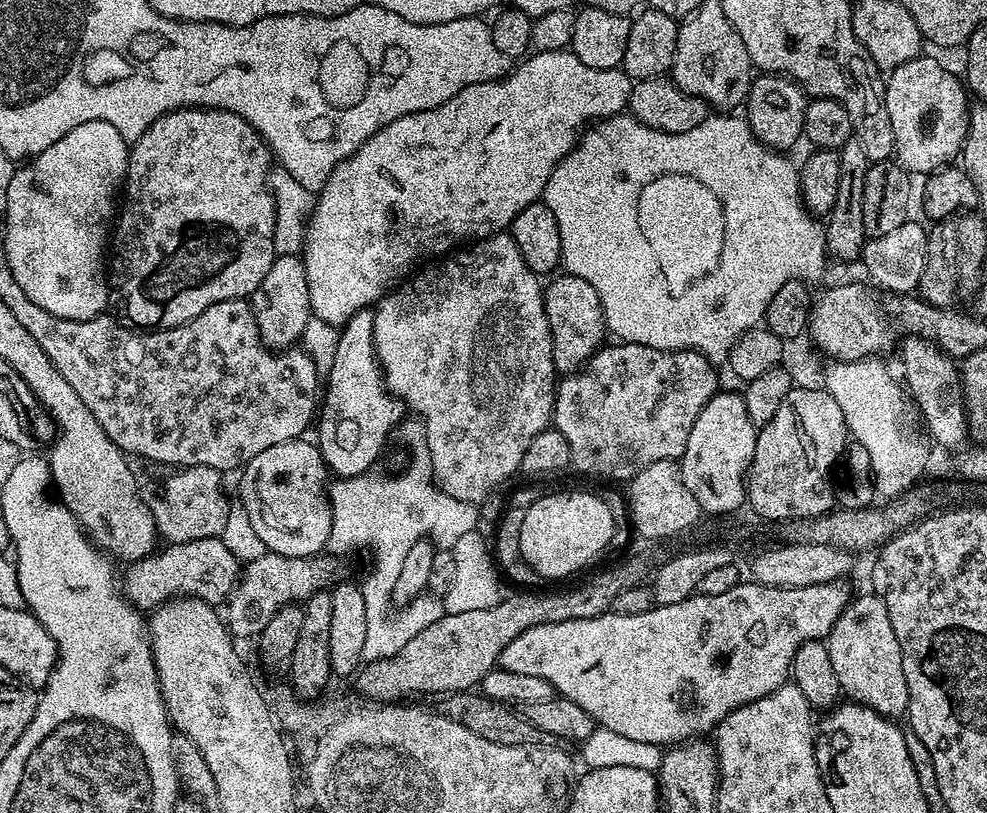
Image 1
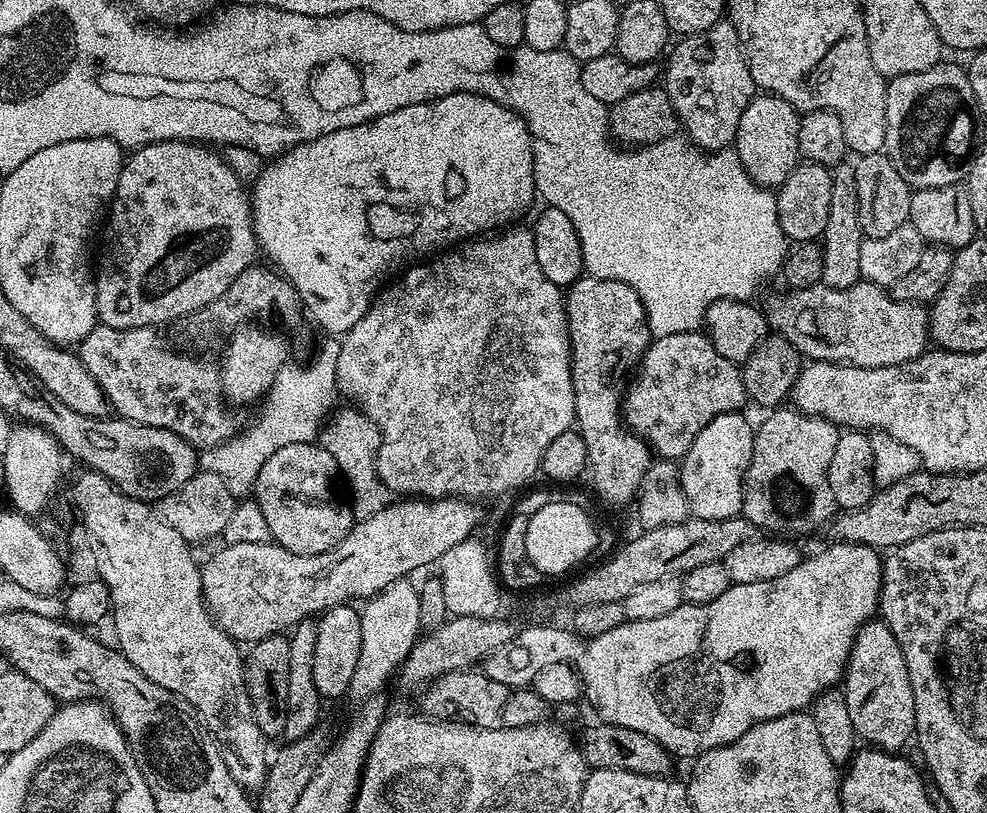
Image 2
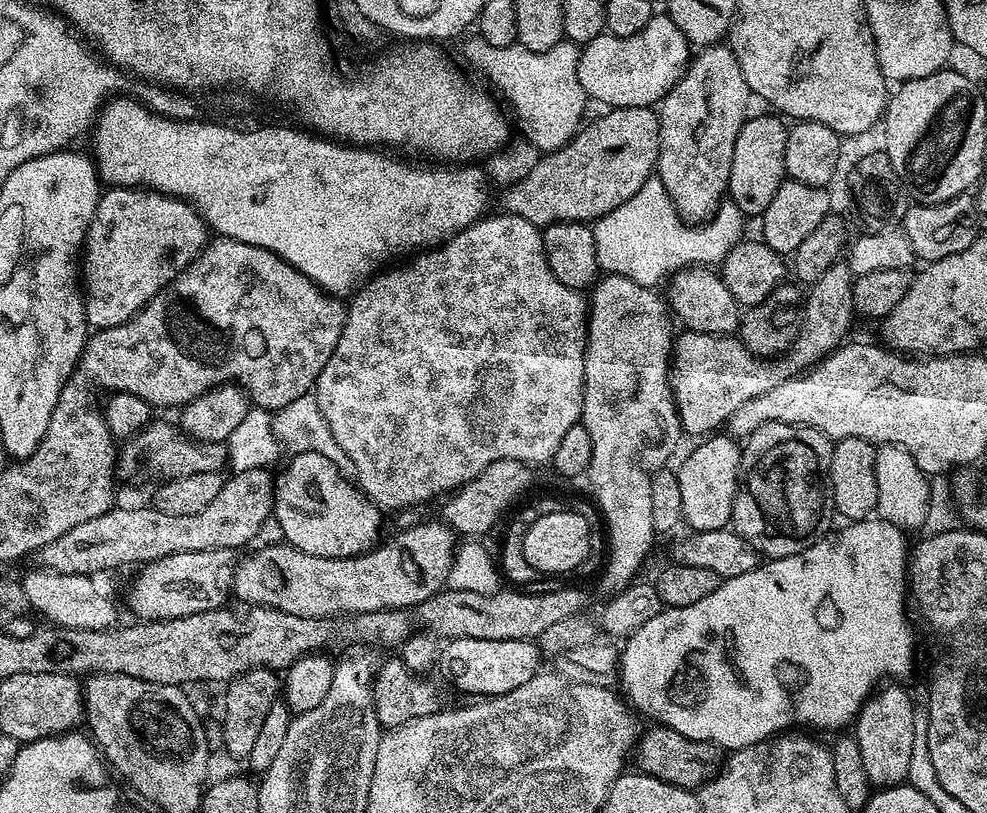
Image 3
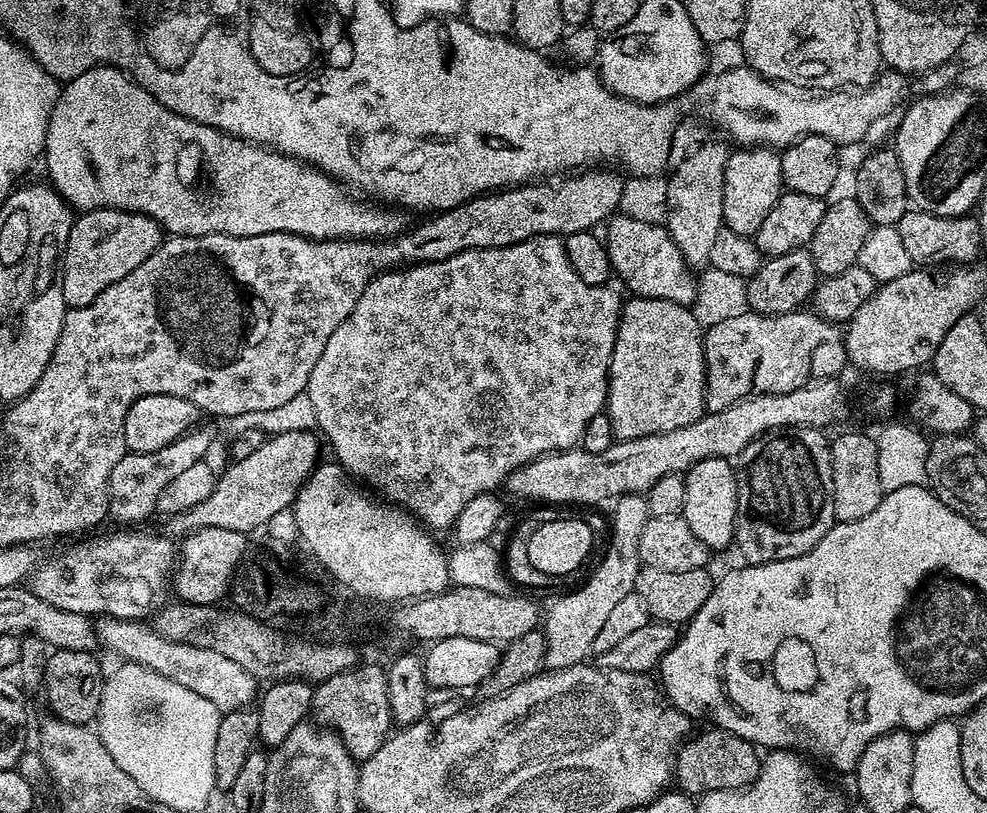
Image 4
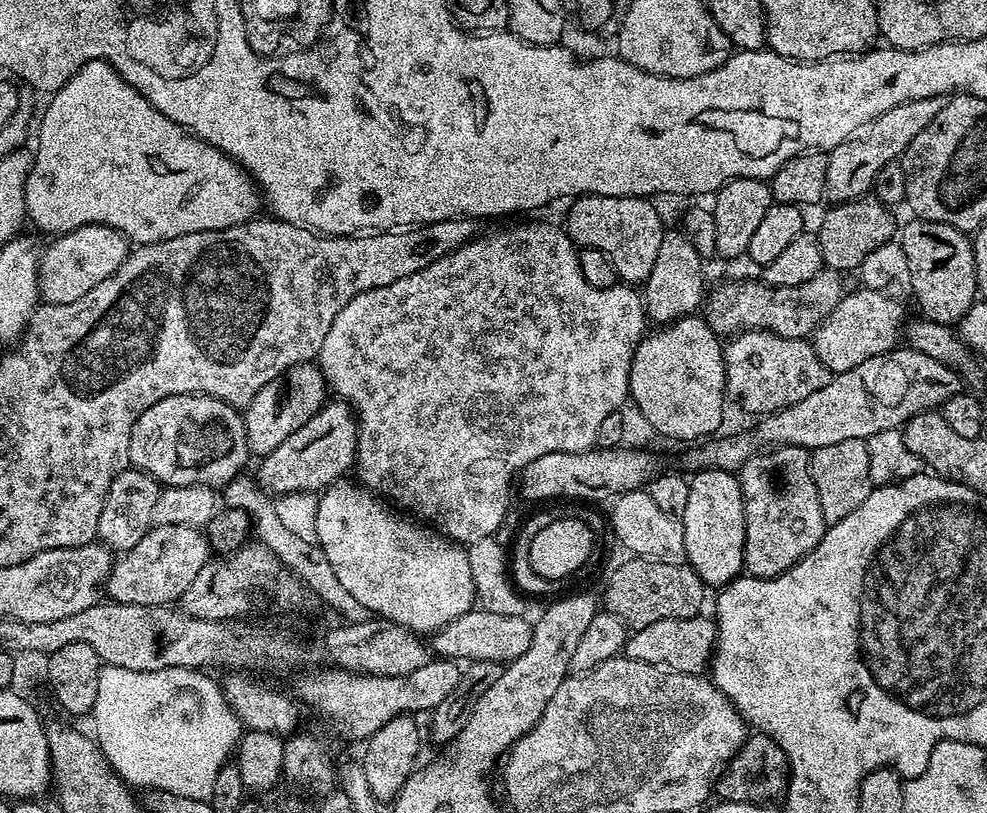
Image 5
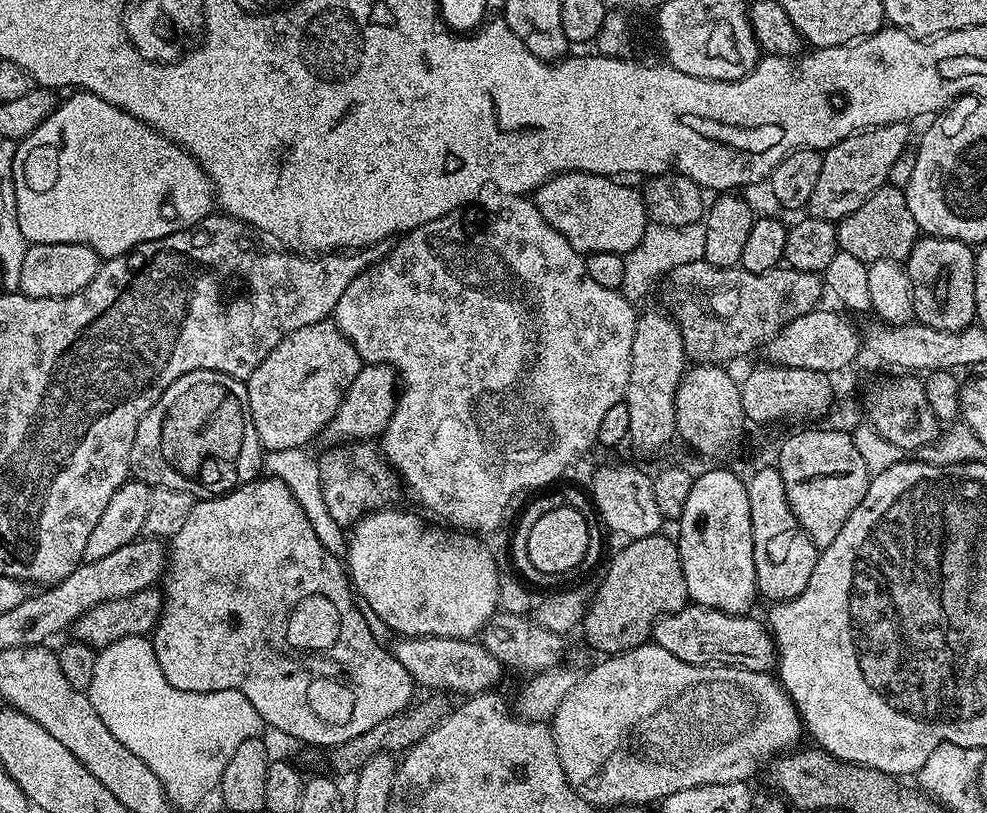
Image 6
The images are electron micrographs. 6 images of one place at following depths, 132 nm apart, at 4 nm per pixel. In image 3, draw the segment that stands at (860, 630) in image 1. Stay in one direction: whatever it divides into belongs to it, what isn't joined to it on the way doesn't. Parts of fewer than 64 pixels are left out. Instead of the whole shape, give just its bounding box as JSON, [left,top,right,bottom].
[854,682,914,789]

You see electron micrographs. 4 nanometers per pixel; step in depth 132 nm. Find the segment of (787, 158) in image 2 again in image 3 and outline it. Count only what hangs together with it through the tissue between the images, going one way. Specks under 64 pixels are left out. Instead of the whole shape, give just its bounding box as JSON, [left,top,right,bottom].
[727,115,788,218]

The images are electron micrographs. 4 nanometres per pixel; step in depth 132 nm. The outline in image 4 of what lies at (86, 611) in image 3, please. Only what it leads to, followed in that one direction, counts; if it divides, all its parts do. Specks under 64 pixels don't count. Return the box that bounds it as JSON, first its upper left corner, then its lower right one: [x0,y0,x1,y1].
[98,618,257,714]

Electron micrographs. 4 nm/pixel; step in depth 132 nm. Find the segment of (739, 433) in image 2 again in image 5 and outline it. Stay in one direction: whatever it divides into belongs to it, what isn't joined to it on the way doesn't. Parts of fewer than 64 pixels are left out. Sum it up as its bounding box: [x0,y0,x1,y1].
[682,468,744,586]

